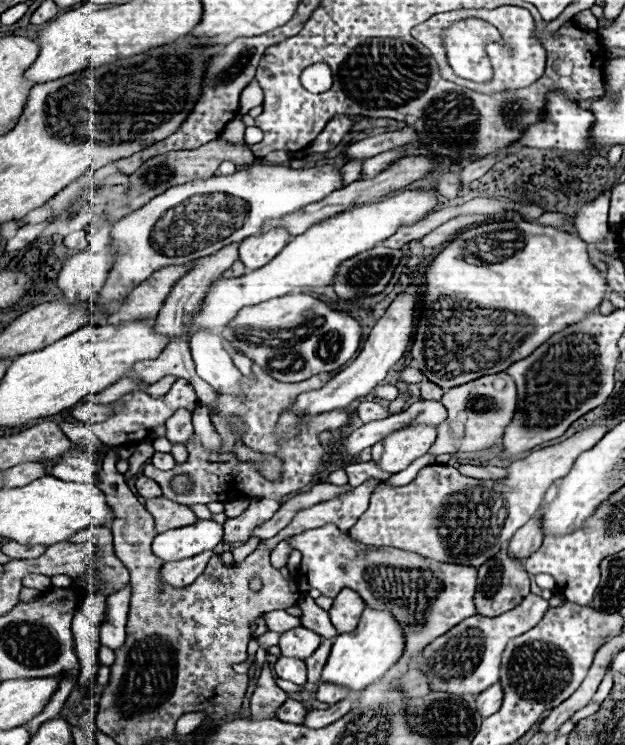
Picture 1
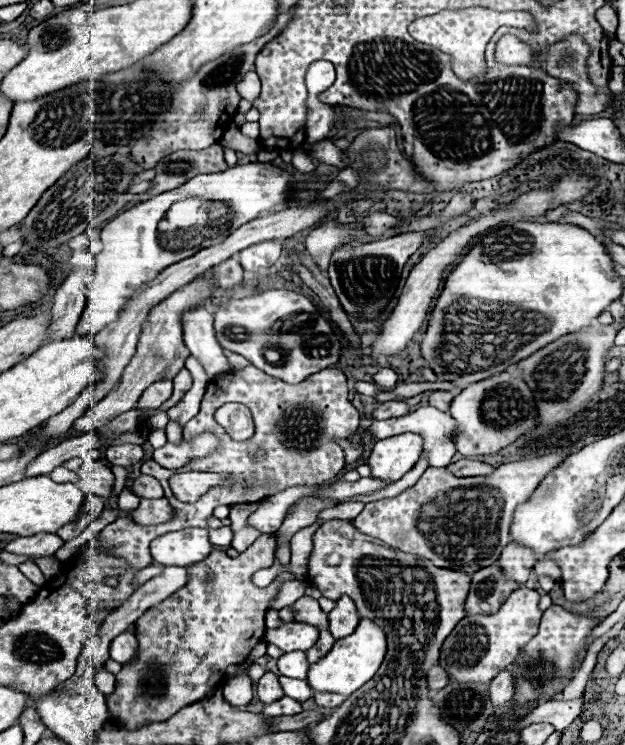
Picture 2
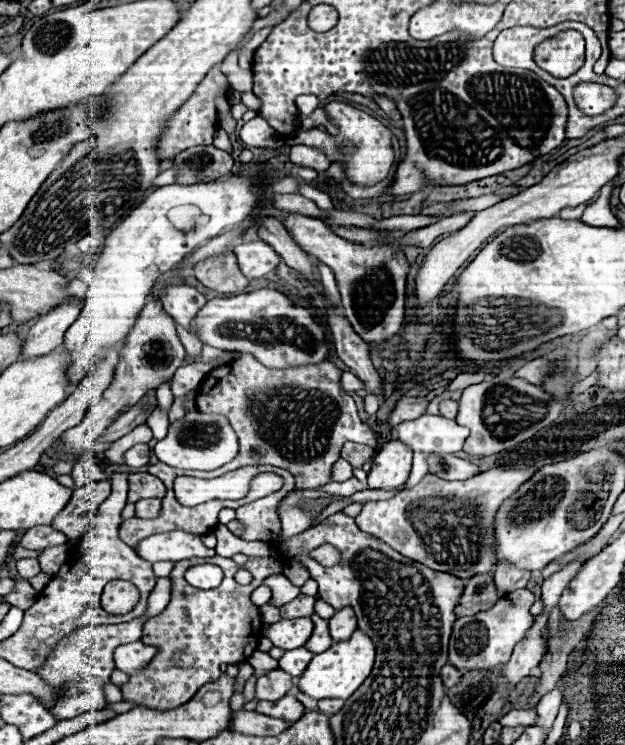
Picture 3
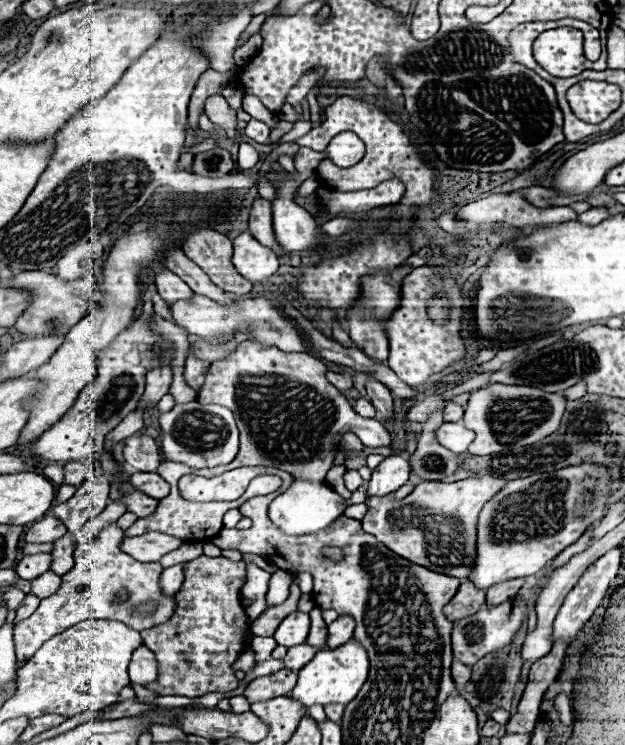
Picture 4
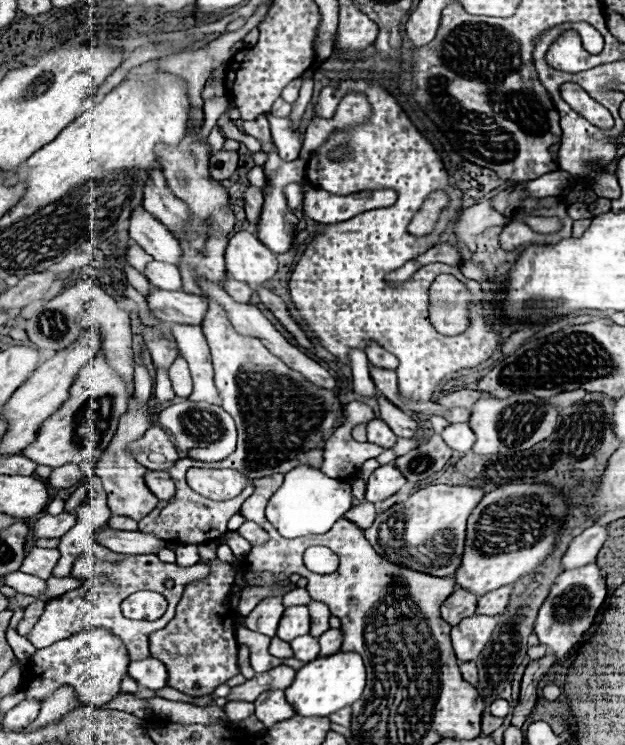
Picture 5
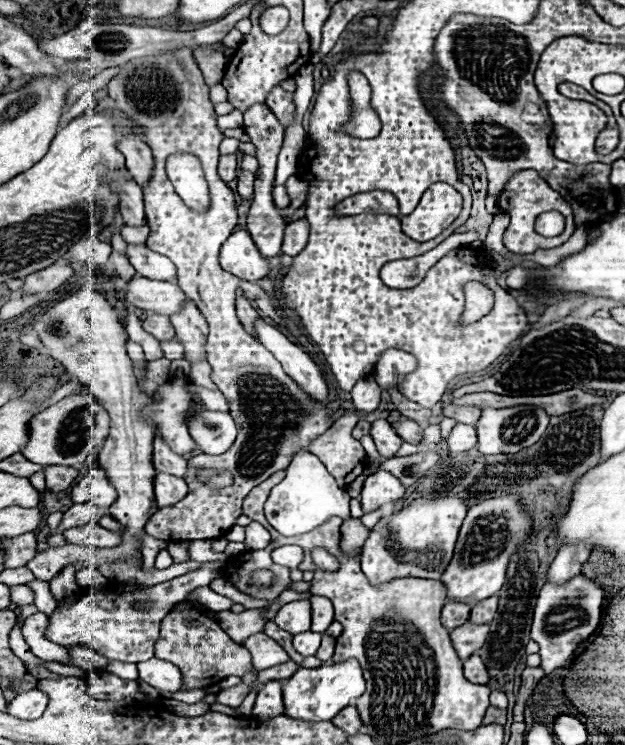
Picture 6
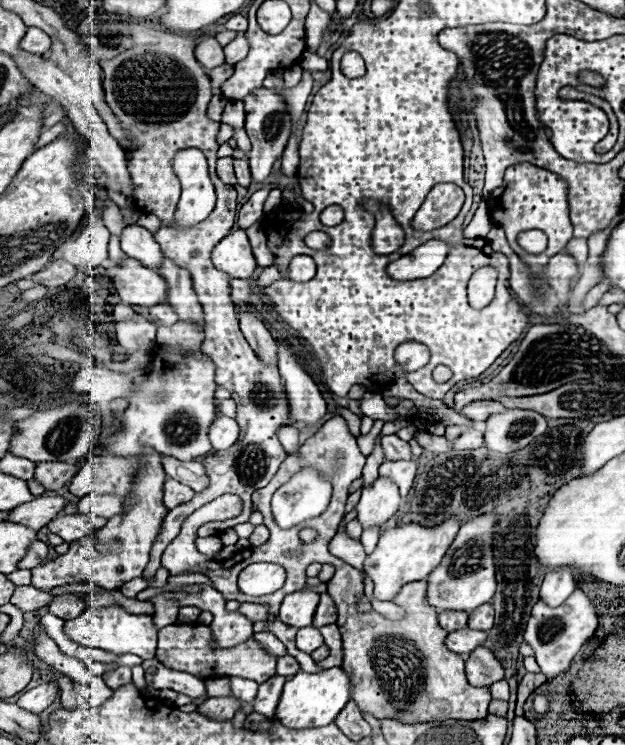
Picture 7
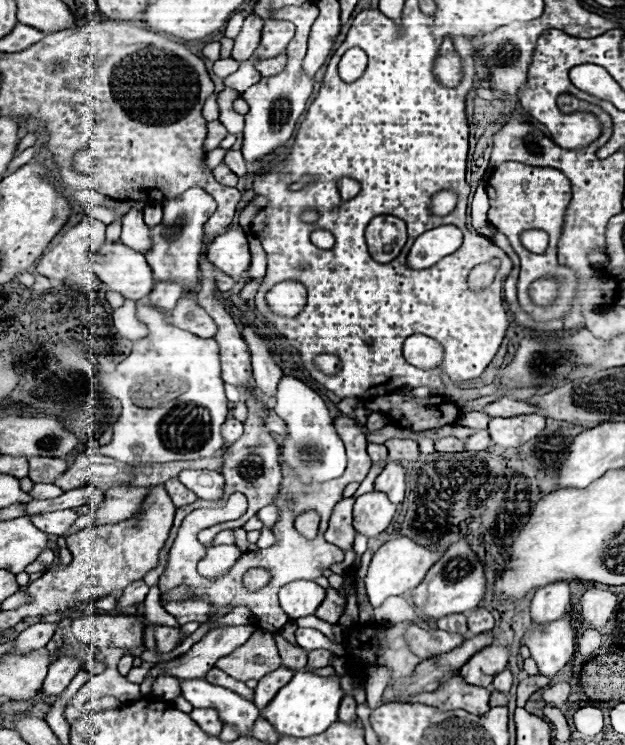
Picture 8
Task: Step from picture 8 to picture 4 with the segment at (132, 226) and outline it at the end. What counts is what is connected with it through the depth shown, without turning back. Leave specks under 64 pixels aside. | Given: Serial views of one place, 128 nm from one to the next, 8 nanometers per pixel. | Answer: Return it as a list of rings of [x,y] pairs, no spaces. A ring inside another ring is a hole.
[[[162,268],[156,272],[154,276],[154,282],[156,282],[156,288],[158,288],[158,294],[162,296],[162,300],[166,302],[180,302],[180,300],[190,300],[194,294],[192,290],[188,288],[186,282],[182,282],[174,272],[170,272],[168,268]]]

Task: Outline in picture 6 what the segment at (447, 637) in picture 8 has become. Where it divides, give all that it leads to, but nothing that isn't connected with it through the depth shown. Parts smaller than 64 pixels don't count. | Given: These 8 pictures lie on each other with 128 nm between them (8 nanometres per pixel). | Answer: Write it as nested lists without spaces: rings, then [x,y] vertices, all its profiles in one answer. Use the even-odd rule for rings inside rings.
[[[466,622],[464,626],[458,626],[450,632],[450,638],[454,642],[454,648],[460,656],[460,660],[468,660],[472,654],[476,654],[488,636],[488,626],[472,626],[472,622]]]

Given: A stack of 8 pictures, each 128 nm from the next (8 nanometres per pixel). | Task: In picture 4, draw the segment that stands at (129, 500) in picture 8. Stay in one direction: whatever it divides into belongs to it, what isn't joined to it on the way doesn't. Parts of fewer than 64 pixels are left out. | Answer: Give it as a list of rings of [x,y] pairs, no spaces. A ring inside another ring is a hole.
[[[44,516],[40,522],[32,524],[30,530],[26,532],[26,542],[34,542],[34,544],[44,544],[44,542],[56,542],[58,538],[62,538],[66,534],[66,526],[56,520],[54,516]]]

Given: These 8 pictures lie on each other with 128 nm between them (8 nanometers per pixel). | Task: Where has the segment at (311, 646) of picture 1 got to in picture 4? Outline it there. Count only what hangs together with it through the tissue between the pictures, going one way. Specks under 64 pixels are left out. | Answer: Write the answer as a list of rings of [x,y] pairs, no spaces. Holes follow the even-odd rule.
[[[294,612],[288,618],[284,618],[284,622],[280,622],[280,626],[278,626],[276,634],[274,634],[274,640],[280,646],[292,648],[292,646],[304,644],[306,638],[308,638],[308,632],[310,632],[308,614],[306,612]]]

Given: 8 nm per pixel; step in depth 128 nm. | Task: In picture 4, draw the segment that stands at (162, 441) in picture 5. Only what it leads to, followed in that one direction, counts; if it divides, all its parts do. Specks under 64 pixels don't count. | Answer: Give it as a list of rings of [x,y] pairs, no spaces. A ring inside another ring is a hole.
[[[134,434],[134,436],[126,438],[124,442],[126,442],[124,458],[126,458],[126,464],[130,470],[154,472],[160,466],[162,454],[160,454],[160,448],[152,436]]]

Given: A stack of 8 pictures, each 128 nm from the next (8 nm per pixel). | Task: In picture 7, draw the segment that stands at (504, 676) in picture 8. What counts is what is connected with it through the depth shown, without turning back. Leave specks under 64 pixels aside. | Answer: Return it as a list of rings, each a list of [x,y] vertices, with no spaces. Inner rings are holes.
[[[506,680],[494,682],[494,684],[490,686],[490,692],[492,692],[492,698],[494,698],[494,700],[508,700],[508,682],[506,682]]]

